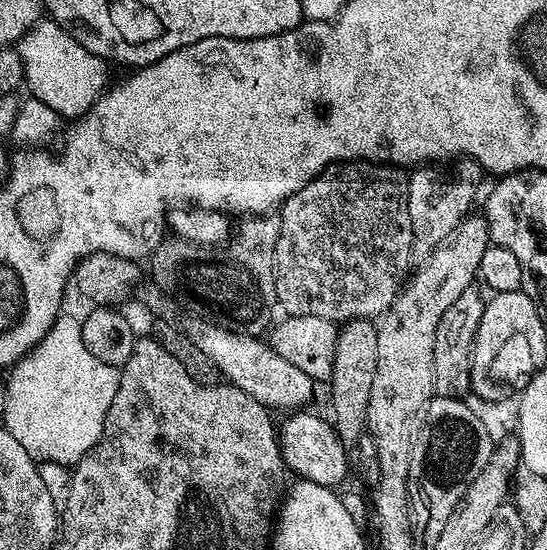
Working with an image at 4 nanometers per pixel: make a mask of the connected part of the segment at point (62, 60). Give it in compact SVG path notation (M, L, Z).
M43 20L33 26L26 35L16 44L16 49L22 61L22 76L25 89L30 89L29 93L36 99L42 101L58 114L59 119L73 120L81 118L91 108L92 104L107 89L106 69L108 63L106 59L88 52L77 40L53 20Z

